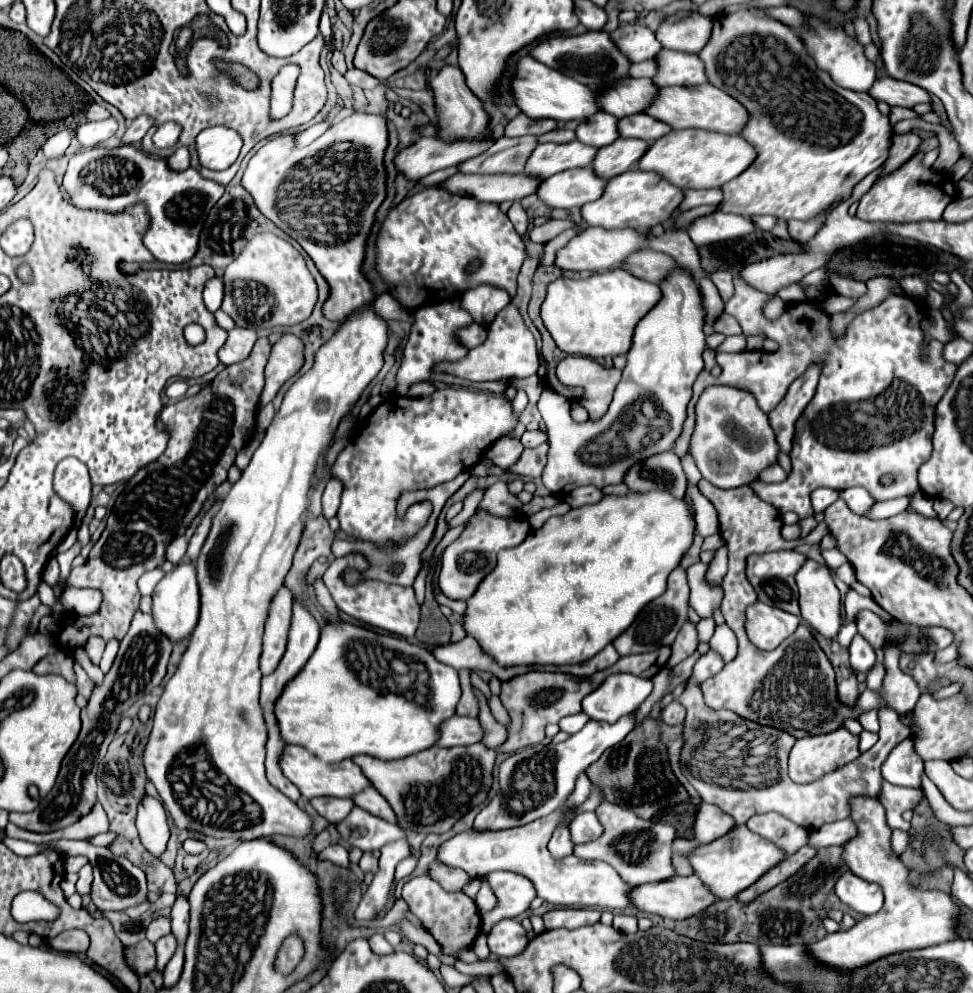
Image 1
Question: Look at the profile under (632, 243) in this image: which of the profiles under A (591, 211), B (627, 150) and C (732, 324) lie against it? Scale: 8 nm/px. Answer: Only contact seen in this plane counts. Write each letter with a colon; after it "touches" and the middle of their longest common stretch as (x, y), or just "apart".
A: touches (613, 229)
B: apart
C: apart

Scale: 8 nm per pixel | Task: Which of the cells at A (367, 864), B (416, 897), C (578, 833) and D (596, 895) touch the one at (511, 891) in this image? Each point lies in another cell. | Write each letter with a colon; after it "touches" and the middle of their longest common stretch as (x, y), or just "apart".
A: apart
B: touches (481, 922)
C: apart
D: touches (516, 873)

